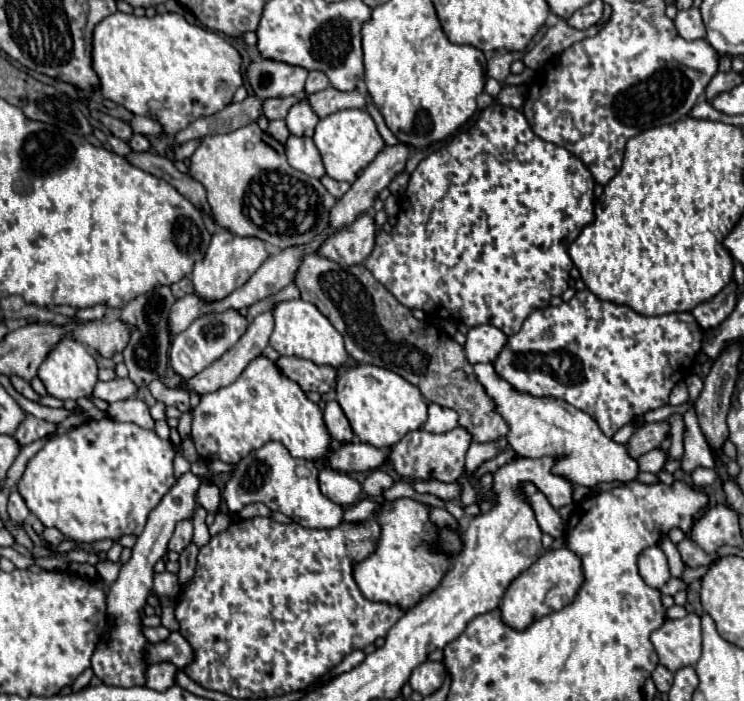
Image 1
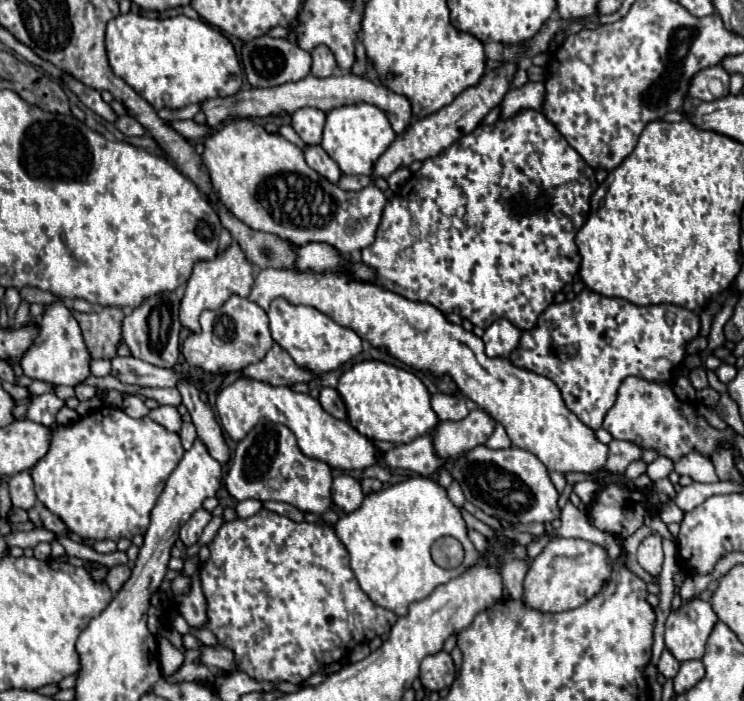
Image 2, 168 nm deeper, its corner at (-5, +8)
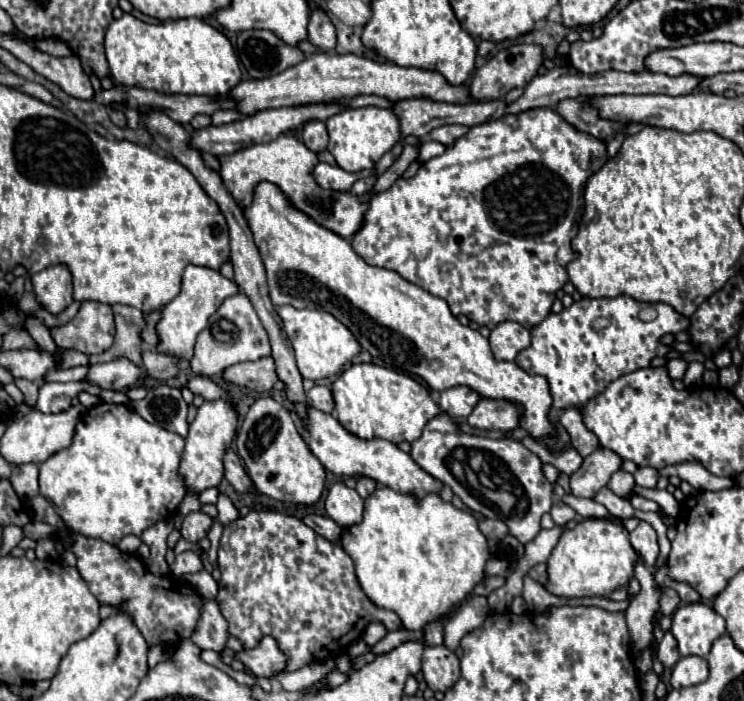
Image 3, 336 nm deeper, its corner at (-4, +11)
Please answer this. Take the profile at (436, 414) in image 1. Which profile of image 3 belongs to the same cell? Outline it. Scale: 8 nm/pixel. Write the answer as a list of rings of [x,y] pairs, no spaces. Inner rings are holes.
[[[451,387],[441,393],[441,409],[447,409],[447,413],[455,413],[459,419],[467,419],[469,413],[479,403],[481,395],[469,387]]]

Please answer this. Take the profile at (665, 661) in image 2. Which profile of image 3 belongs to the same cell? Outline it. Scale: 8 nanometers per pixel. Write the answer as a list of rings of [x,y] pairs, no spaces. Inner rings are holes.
[[[667,631],[659,643],[659,661],[665,665],[665,667],[673,667],[677,661],[679,661],[679,649],[677,649],[677,641],[675,637],[671,635],[671,631]]]

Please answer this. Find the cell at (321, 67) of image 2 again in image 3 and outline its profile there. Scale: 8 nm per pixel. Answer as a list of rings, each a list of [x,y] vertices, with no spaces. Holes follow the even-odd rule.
[[[319,7],[311,9],[309,41],[311,41],[317,49],[321,49],[321,51],[325,51],[325,53],[331,53],[331,51],[335,49],[335,41],[337,41],[337,39],[335,39],[335,27],[333,27],[329,15],[327,15],[323,9],[319,9]]]

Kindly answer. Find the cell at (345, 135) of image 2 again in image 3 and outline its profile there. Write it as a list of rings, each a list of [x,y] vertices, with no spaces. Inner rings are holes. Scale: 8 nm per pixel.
[[[363,107],[363,109],[347,109],[343,113],[337,113],[327,119],[327,131],[329,131],[329,147],[327,151],[335,157],[337,165],[347,171],[365,171],[373,169],[375,163],[391,151],[391,147],[401,139],[399,119],[389,109],[379,107]]]

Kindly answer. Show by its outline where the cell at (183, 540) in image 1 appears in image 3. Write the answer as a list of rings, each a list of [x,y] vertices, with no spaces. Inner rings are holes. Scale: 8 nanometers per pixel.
[[[197,511],[197,513],[189,513],[185,519],[183,519],[183,525],[181,525],[181,535],[185,541],[191,541],[191,543],[197,543],[201,541],[203,537],[207,537],[211,525],[215,523],[213,517]]]

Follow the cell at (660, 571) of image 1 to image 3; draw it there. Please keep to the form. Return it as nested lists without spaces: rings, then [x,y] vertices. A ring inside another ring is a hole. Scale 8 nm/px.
[[[641,521],[633,531],[631,531],[631,545],[633,549],[643,557],[645,565],[655,565],[655,559],[659,555],[659,545],[657,545],[657,535],[655,529]]]

